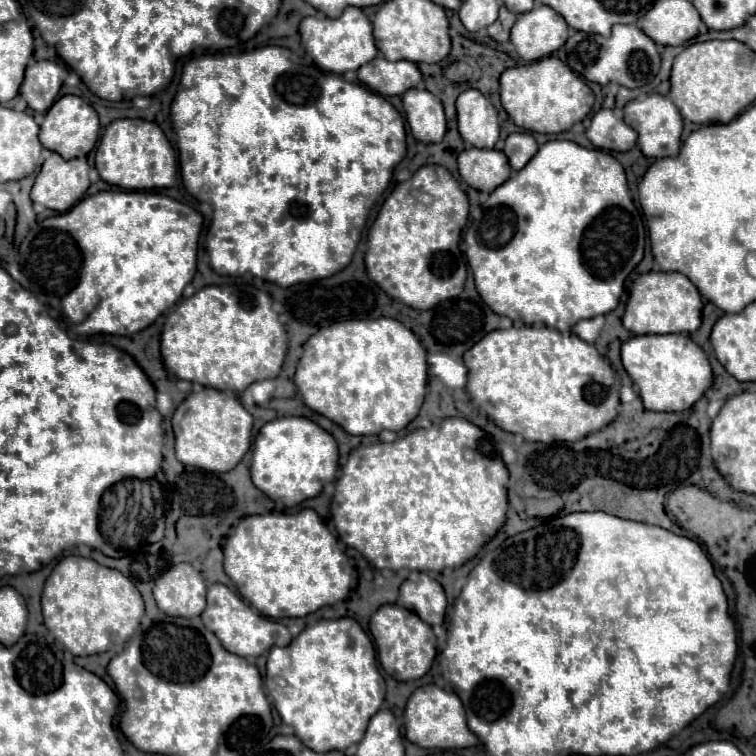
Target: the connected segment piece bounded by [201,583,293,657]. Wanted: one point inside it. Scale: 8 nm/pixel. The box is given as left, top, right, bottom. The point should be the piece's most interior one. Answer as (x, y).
(242, 631)

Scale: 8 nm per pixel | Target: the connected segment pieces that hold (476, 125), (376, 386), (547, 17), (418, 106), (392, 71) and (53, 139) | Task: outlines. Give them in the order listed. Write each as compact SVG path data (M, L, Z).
M477 89L463 91L456 100L458 131L465 143L493 149L499 139L499 117L491 101Z
M397 319L339 321L311 335L303 349L295 371L298 394L307 407L335 421L347 433L401 431L417 417L427 385L425 349Z
M539 5L517 17L511 27L511 43L525 61L537 61L557 51L565 41L569 27L565 19L547 5Z
M415 87L403 95L403 109L409 129L417 141L439 143L447 130L441 101L423 87Z
M381 57L373 59L371 63L365 63L357 71L357 77L371 91L377 91L379 95L385 95L385 97L401 95L407 89L415 87L417 81L421 83L423 79L415 63L407 63L407 61L391 63Z
M65 95L61 97L45 115L45 121L41 123L39 141L43 147L59 153L63 159L73 157L85 157L96 144L100 136L100 122L95 109L87 105L81 97Z

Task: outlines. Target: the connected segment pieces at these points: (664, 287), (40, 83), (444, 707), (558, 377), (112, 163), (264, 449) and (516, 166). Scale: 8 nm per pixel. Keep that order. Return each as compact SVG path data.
M645 273L639 275L631 287L631 295L625 307L623 325L633 335L647 333L693 333L701 325L703 301L697 287L683 273Z
M35 61L25 69L25 81L21 83L21 97L25 97L29 109L47 111L55 103L57 93L67 77L67 67L55 61Z
M423 685L409 697L405 707L405 737L425 749L461 749L477 745L477 737L467 727L461 699L437 685Z
M511 327L511 329L497 329L487 333L479 343L475 343L471 349L465 351L463 355L465 367L469 369L469 381L467 381L467 391L471 397L471 403L475 407L479 407L483 413L489 415L491 421L495 421L495 425L499 425L501 429L509 431L509 433L519 433L523 435L527 441L541 441L541 443L555 443L555 441L579 441L585 435L603 429L605 425L609 425L615 417L617 417L617 407L619 407L619 381L615 379L615 373L609 365L609 361L599 355L599 351L595 349L595 345L579 339L573 333L561 333L557 329L547 331L547 329L535 329L535 327Z
M117 119L113 121L97 147L95 167L99 177L109 185L117 185L129 191L143 191L143 189L165 189L171 187L177 173L175 151L169 145L167 137L163 135L157 123L145 119Z
M281 417L265 423L255 439L251 479L269 499L295 507L305 499L317 497L323 485L335 479L337 461L337 443L325 429L305 417Z
M511 133L505 141L503 153L507 155L513 171L519 171L537 153L537 141L529 133Z

